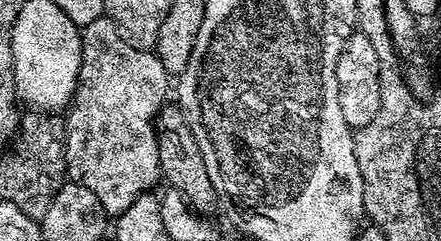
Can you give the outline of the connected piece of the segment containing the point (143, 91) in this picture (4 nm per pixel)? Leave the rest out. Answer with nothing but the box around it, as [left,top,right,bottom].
[65,18,169,217]

